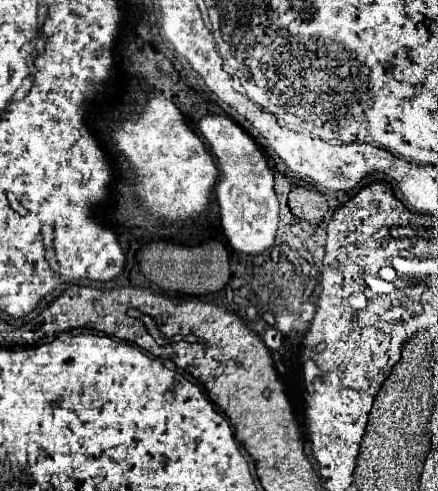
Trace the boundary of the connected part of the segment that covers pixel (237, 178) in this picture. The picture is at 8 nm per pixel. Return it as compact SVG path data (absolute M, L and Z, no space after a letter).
M206 115L198 123L212 155L218 161L220 181L216 185L216 197L220 203L220 217L224 235L234 251L246 255L260 255L274 245L278 229L278 197L274 193L274 175L268 163L254 143L254 139L232 119L222 115Z

